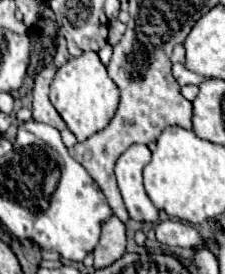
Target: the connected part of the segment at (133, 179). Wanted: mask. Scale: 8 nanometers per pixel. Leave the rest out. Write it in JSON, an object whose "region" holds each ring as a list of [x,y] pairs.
{"region":[[[131,145],[115,165],[115,177],[119,191],[123,195],[125,207],[129,211],[129,217],[135,221],[145,221],[145,223],[155,223],[159,221],[159,211],[147,197],[143,189],[143,177],[141,171],[149,163],[151,151],[147,145]]]}

